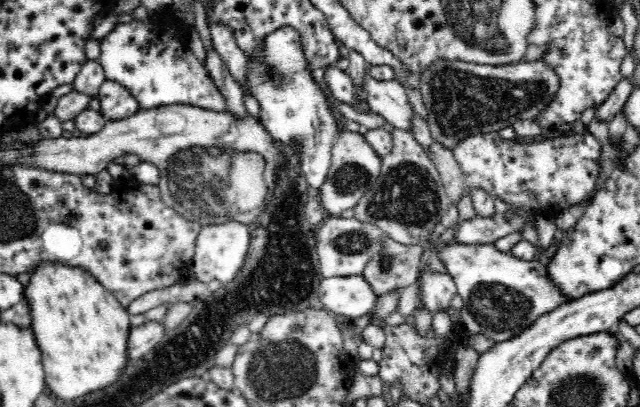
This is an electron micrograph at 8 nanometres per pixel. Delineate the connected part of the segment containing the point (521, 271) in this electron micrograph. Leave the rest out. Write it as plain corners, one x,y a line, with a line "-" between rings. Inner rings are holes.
432,233
426,237
426,245
456,283
463,302
458,323
469,337
482,333
496,343
507,341
527,329
539,316
569,301
546,276
546,266
534,258
523,261
493,244
443,242

